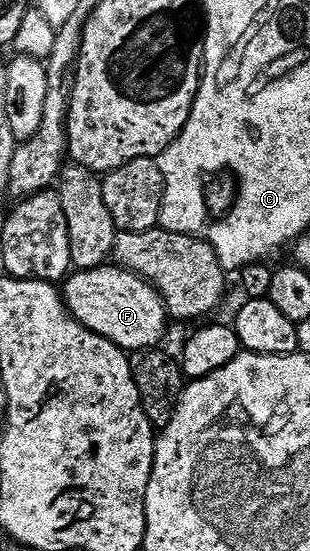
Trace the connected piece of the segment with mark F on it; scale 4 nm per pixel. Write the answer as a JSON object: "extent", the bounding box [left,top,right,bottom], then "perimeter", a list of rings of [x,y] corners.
{"extent":[61,266,169,354],"perimeter":[[[118,266],[72,271],[62,285],[61,297],[75,321],[128,354],[154,349],[169,325],[167,308],[154,287]]]}

